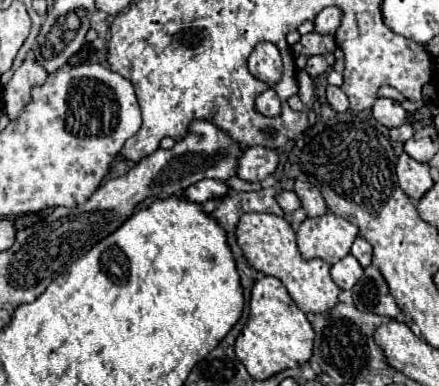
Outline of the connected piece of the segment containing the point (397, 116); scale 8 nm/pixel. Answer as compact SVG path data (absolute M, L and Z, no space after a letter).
M379 97L375 101L373 117L389 129L401 127L401 125L411 125L411 113L405 111L399 101L393 101L393 99L387 99L387 97Z

